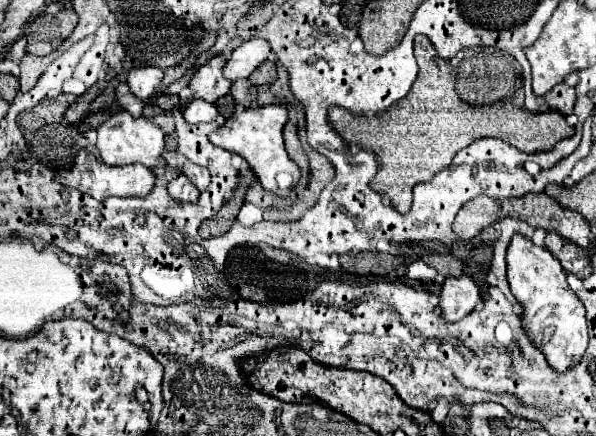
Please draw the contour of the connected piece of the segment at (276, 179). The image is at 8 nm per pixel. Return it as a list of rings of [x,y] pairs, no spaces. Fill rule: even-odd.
[[[274,104],[274,106],[260,106],[260,108],[244,108],[232,114],[232,118],[226,120],[224,126],[220,126],[216,132],[210,134],[210,142],[214,146],[220,146],[228,152],[234,152],[242,156],[254,176],[260,180],[262,188],[274,196],[288,198],[294,190],[294,186],[300,180],[300,168],[298,164],[288,156],[284,148],[284,138],[282,138],[282,128],[288,120],[288,112],[284,106]]]

